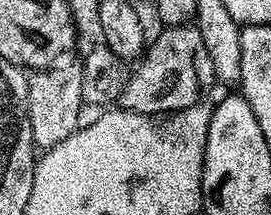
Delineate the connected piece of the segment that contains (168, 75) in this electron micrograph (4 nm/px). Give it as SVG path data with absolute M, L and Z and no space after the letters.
M197 24L171 25L154 42L145 46L134 70L124 81L124 105L133 113L173 115L199 104L210 88L216 85L211 56L204 45Z

